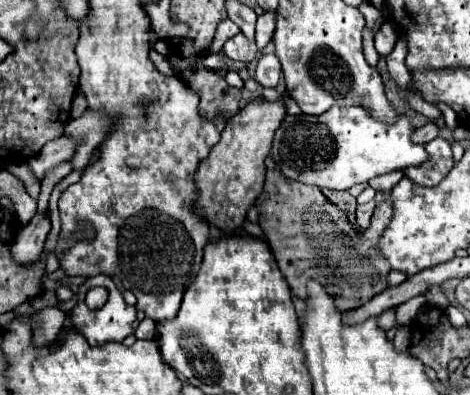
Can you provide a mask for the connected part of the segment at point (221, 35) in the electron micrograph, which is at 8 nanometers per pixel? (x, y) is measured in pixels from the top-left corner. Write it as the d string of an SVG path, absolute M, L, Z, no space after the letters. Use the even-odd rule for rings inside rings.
M226 19L224 23L220 23L220 25L218 25L218 29L216 29L216 35L214 35L214 41L212 41L210 53L220 51L220 49L222 49L222 43L224 43L224 41L228 41L228 39L230 39L232 35L236 35L236 33L240 33L240 29L238 29L238 25L236 25L236 23L232 23L230 19Z

